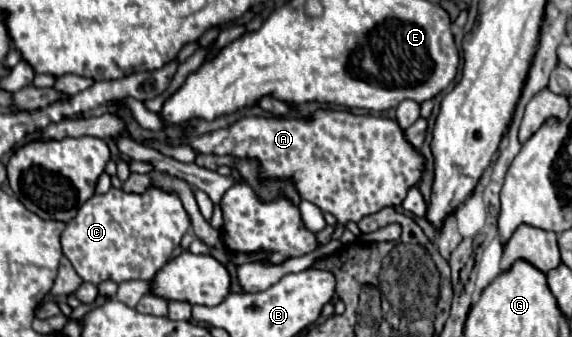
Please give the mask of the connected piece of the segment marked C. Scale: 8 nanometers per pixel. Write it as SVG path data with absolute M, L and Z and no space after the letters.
M149 186L143 194L111 188L107 194L91 196L79 208L77 216L69 220L67 228L61 234L61 246L63 254L71 260L73 268L79 270L81 276L87 276L87 280L93 278L91 270L103 270L103 280L113 280L117 284L125 280L153 280L155 274L167 264L175 246L179 246L183 234L189 228L191 228L189 214L175 192L165 192L155 186Z

